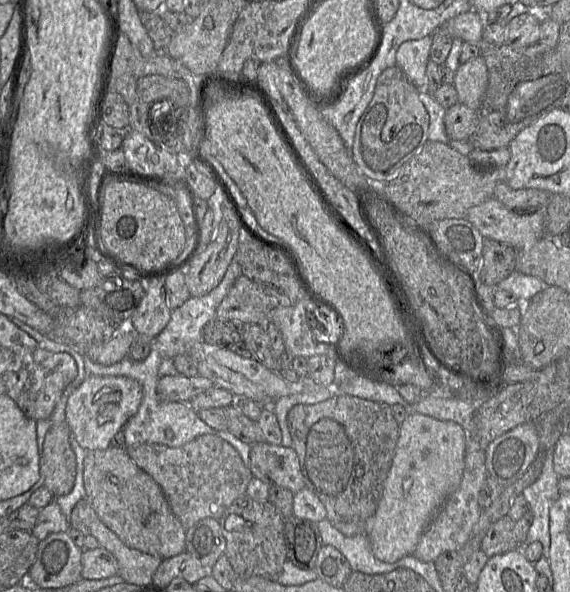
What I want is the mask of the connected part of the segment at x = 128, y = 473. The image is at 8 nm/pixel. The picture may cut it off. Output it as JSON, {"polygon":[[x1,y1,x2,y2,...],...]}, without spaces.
{"polygon":[[126,448,87,450,83,482,86,500,98,518,126,546,162,560,185,551,185,528,171,511,161,487,132,460]]}

